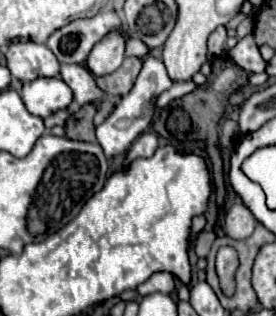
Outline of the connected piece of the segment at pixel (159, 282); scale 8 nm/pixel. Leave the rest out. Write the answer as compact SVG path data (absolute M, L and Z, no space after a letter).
M158 271L158 273L152 273L150 279L146 279L144 283L140 283L140 285L136 287L136 291L138 291L140 297L150 295L150 293L156 293L156 291L168 295L168 293L174 291L174 287L176 287L174 275L168 273L168 271Z

